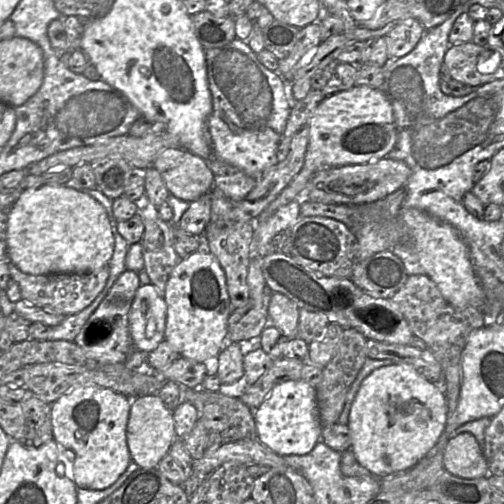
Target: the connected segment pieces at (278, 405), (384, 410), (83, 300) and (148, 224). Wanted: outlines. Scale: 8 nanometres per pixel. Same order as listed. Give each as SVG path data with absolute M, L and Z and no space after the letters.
M304 380L277 383L254 412L256 437L280 456L306 455L313 450L322 434L316 388Z
M394 363L369 374L353 401L347 426L351 448L358 463L377 477L394 476L415 466L437 444L447 422L447 400L436 385L423 378L410 364Z
M9 262L9 271L11 278L19 284L23 300L37 307L51 307L64 316L77 314L88 307L104 289L109 277L108 266L90 273L32 275L22 272Z
M150 202L138 209L137 215L144 225L140 241L144 270L158 294L164 297L170 273L181 260L173 247L171 225L160 218L158 208Z

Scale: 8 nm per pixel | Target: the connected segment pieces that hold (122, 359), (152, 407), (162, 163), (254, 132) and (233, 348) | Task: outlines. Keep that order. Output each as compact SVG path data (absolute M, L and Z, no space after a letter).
M127 269L114 282L104 300L74 340L87 357L95 359L99 363L125 364L129 359L134 350L129 331L129 313L139 286L138 273Z
M158 394L132 398L127 425L127 444L132 458L140 468L158 468L159 462L169 453L173 442L179 439L175 433L173 411L168 409Z
M166 149L153 162L168 192L185 202L193 202L214 189L207 161L184 149Z
M235 38L227 45L205 51L212 112L207 120L214 156L252 178L260 178L263 171L277 161L277 149L290 115L290 105L284 92L284 79L270 71L257 58L246 41Z
M251 338L249 341L232 342L223 349L218 355L217 369L221 384L238 381L245 374L243 364L245 353L259 347L259 338Z

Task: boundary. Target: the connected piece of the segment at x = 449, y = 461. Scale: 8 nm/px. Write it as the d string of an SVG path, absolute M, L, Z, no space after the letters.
M468 432L448 439L443 466L449 473L466 479L487 477L488 464L476 438Z

